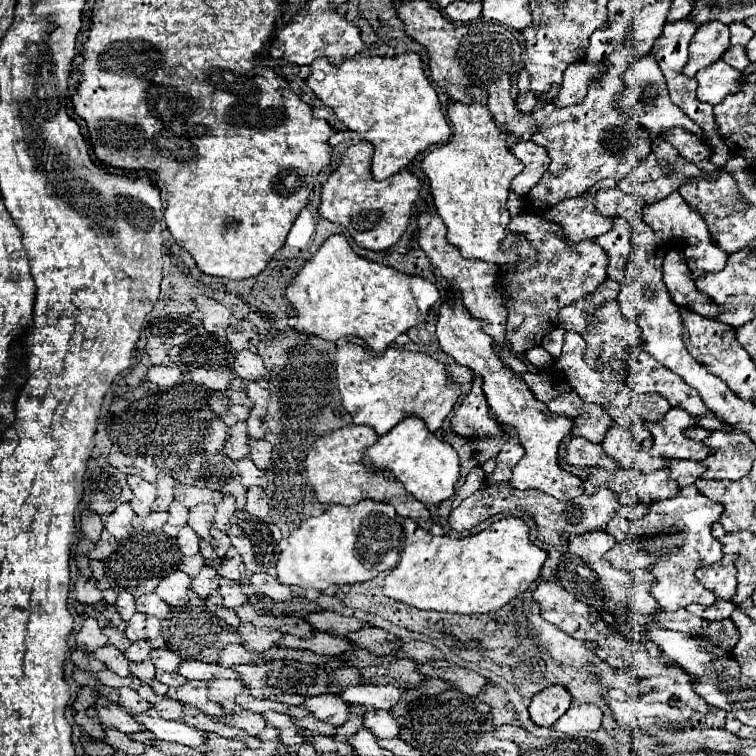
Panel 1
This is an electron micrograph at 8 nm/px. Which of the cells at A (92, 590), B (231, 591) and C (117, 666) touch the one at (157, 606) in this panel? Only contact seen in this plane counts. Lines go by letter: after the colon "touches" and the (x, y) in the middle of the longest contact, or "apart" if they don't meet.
A: apart
B: apart
C: apart

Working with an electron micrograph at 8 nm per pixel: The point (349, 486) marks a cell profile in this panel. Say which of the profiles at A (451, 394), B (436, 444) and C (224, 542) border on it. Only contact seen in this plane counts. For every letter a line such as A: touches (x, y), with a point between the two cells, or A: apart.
A: touches (367, 425)
B: touches (403, 487)
C: apart

